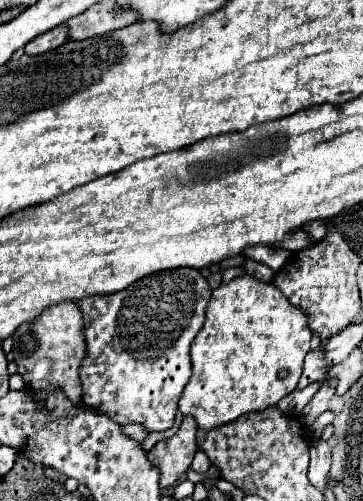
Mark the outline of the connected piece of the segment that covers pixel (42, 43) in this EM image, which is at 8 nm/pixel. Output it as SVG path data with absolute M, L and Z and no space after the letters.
M57 26L57 28L53 28L53 32L45 32L45 34L33 38L29 44L25 44L23 50L27 54L43 54L47 50L53 50L53 48L61 46L63 42L67 42L67 28Z

